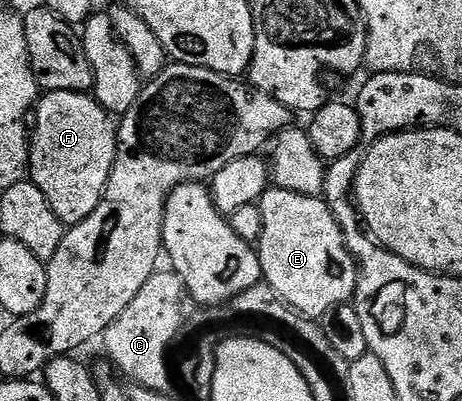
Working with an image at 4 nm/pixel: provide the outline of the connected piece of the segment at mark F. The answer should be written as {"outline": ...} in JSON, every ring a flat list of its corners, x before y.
{"outline":[[46,91,38,98,31,119,27,175,39,193,47,197,47,205,51,205,55,217,59,217,66,228,91,217,99,201,105,198,105,186,117,156,117,129,114,116,104,111,92,94,83,91]]}

